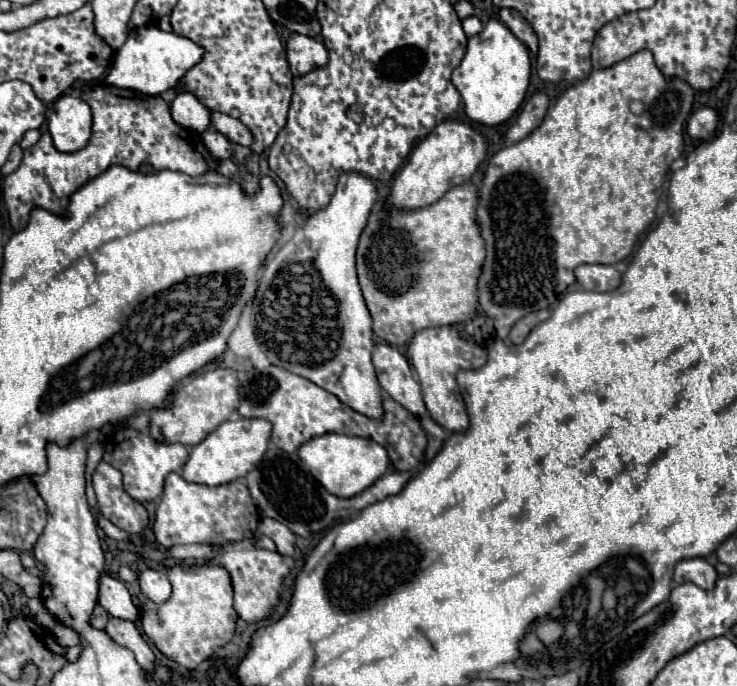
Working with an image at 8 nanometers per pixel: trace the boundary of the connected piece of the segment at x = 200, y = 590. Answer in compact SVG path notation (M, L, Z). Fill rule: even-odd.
M196 564L190 568L174 566L168 572L168 580L172 584L172 596L164 604L144 600L142 632L166 658L192 670L208 660L216 648L226 646L234 636L238 614L232 606L230 574L224 568L210 564Z

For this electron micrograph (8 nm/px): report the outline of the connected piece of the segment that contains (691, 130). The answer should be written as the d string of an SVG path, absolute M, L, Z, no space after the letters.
M698 108L688 120L688 136L694 140L710 140L716 134L718 116L712 108Z

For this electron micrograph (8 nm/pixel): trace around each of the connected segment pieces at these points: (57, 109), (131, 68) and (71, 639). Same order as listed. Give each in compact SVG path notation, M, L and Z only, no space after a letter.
M62 94L54 104L54 112L48 116L48 132L54 140L54 146L60 152L82 150L90 138L90 130L90 106L80 96Z
M142 26L128 34L130 38L122 48L114 52L112 68L106 76L106 84L136 90L148 96L158 96L170 88L178 86L178 80L202 60L202 48L184 36L174 36L174 32L162 32L158 26Z
M56 624L54 630L52 630L56 642L64 648L70 648L70 646L76 646L78 644L78 634L72 630L72 628L66 628L62 624Z

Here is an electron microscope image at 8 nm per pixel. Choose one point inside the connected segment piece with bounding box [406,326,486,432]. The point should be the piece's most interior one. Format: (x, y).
(437, 354)

